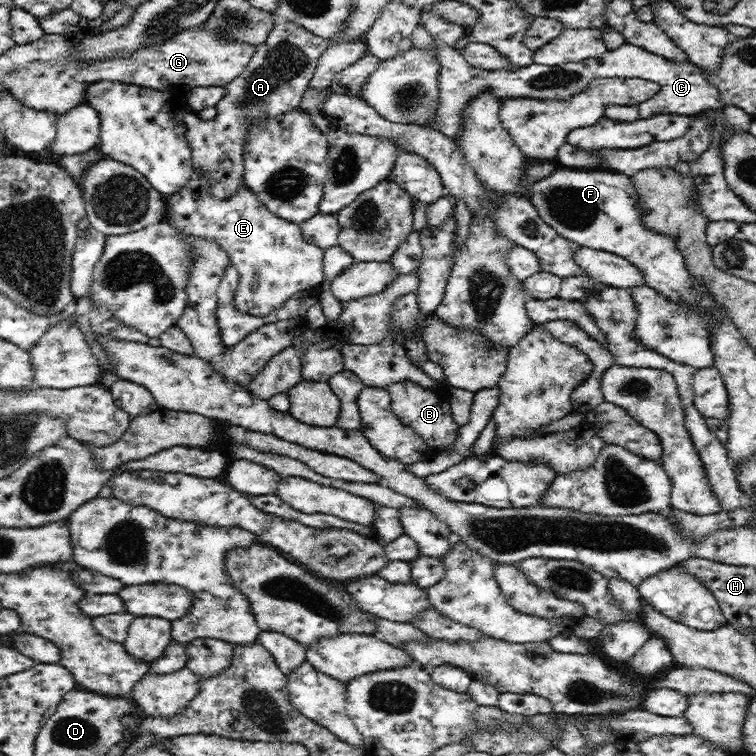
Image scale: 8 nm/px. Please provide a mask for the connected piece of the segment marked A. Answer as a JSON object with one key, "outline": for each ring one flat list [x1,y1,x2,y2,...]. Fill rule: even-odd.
{"outline":[[272,17,272,28,268,31,265,39,256,45,250,62,244,72,228,84,227,96,218,104,218,116,212,121,206,121,200,117,196,110,186,105,180,106,180,123,184,127,184,138,191,150,194,165,206,165,214,177,214,195,216,197,227,197,242,181,244,174,243,160,241,159,241,144,243,143,243,132,245,124,250,119,260,115,286,114,292,108,298,108,304,91,309,87,314,78,319,56,327,49,329,41,316,36,304,26,292,19]]}

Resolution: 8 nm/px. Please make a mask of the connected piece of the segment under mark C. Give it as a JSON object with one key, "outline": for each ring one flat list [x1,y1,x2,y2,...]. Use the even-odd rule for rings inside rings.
{"outline":[[423,9,420,22,426,25,426,29,433,38,441,66,440,107,435,116,434,127,448,140,451,140,457,150,462,153,464,153,464,132,466,132,464,116,474,100,484,94,493,96,493,100,501,104,504,100,516,100,516,98,529,98,529,100,540,102,560,102,560,100,570,100,570,98,576,98,576,96,588,92,592,82,598,78,634,77,655,82,659,85,660,91,650,100,644,100,640,104,630,106,608,104,604,108,604,115,614,119,636,120,637,118,649,118,654,114,660,114,660,112,680,115,698,114,698,112,720,106,717,101,717,91,713,86,705,84,700,66,692,63,687,56,683,59,666,57,646,50,644,47,624,42,616,48,604,51,599,56,585,58,583,61,567,62,554,66,529,64,521,67,518,72,486,71,473,67,465,59,463,50,458,49,458,40,466,36,463,25,452,24,437,16,431,16,431,14,427,14,427,9]]}

